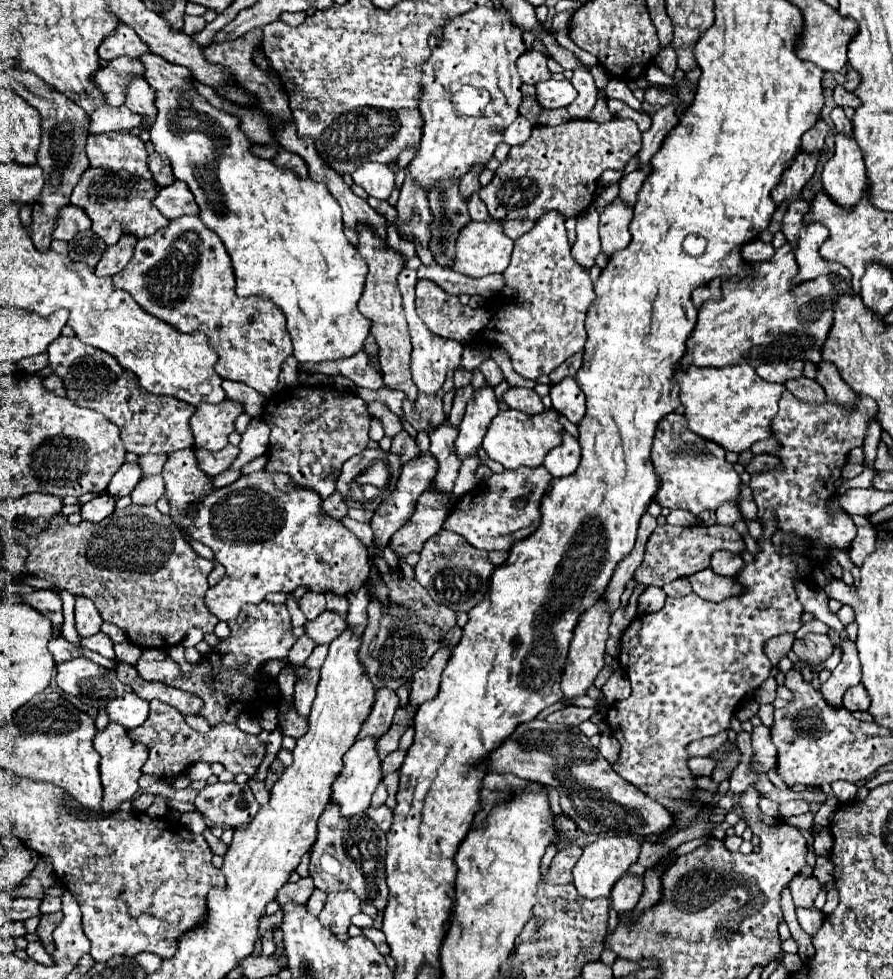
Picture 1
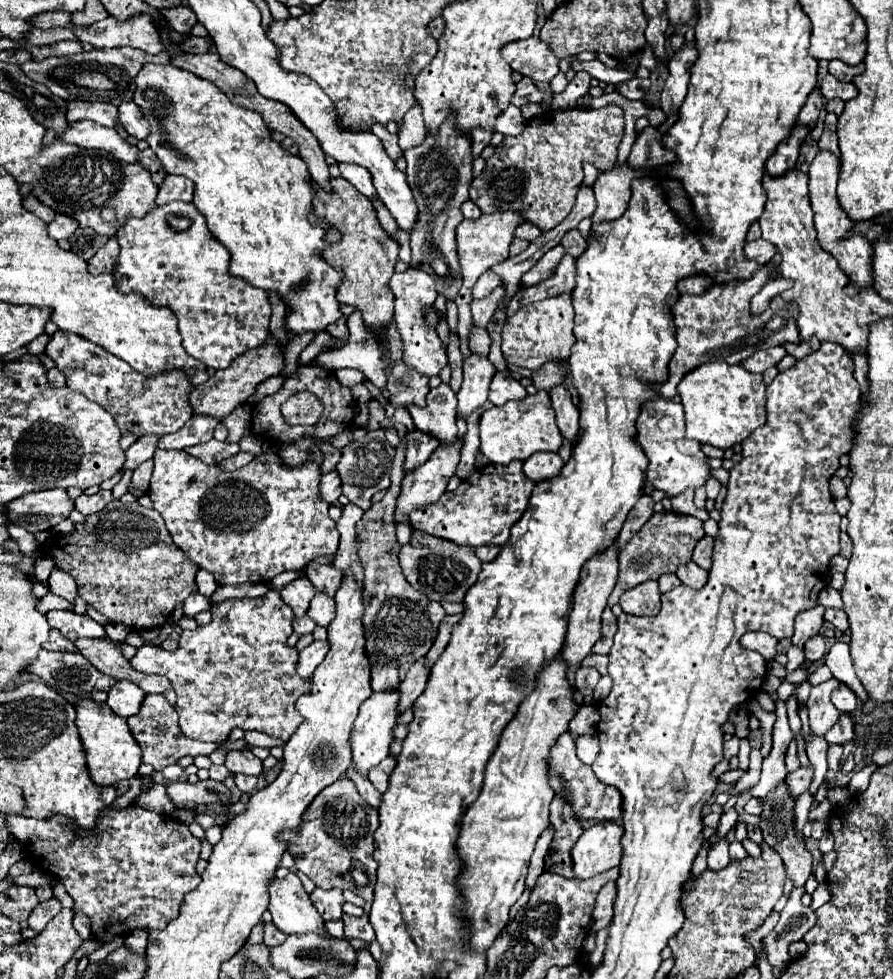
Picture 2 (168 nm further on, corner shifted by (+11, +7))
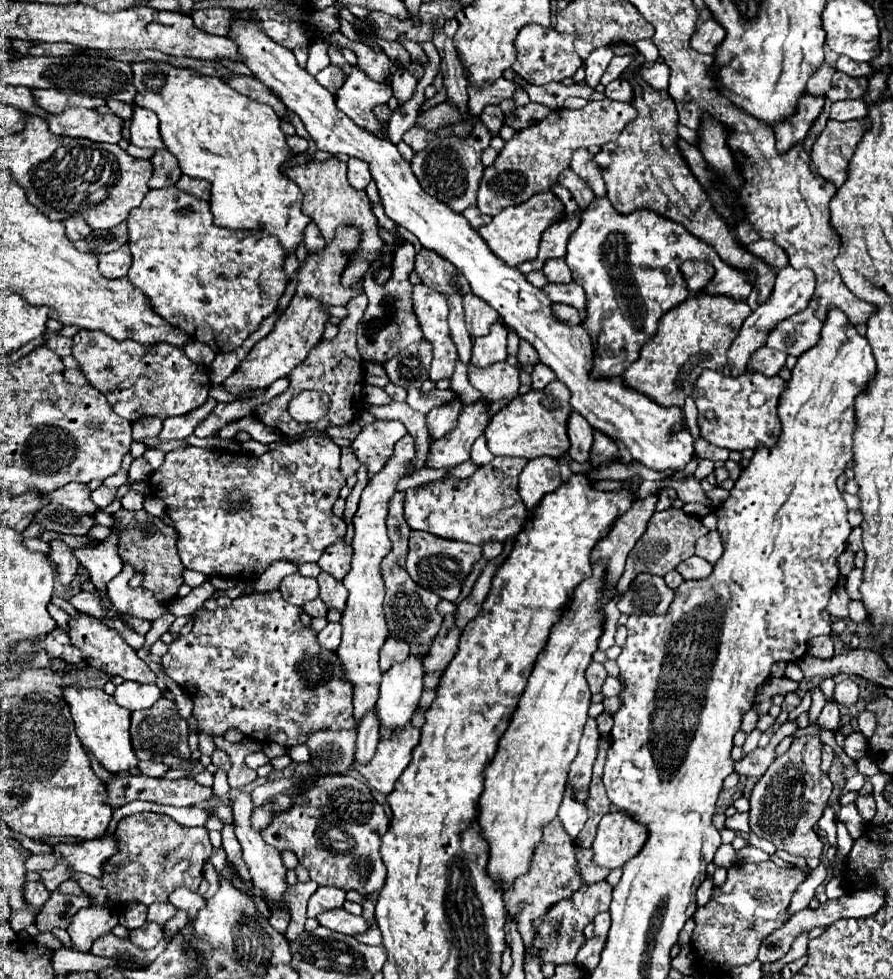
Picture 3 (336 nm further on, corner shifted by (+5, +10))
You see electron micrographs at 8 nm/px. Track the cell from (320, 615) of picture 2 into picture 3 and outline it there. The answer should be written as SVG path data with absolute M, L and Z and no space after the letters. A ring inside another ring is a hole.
M321 573L317 577L319 581L319 589L321 589L321 599L327 605L327 609L337 609L343 611L345 603L347 603L347 589L335 581L329 573Z

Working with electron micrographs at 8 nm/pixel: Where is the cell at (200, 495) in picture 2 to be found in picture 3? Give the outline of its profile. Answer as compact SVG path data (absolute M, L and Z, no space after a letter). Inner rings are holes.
M305 437L301 441L279 445L259 457L245 453L229 453L223 449L185 447L169 451L163 465L153 471L149 483L151 493L167 505L167 515L179 531L179 555L185 569L199 571L207 577L233 577L255 581L275 561L291 561L295 565L317 561L325 547L345 537L347 525L333 515L333 503L345 485L339 473L341 449L329 437Z

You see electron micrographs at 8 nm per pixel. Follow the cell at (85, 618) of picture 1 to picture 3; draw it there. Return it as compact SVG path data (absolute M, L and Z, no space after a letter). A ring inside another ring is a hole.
M55 539L55 541L51 541L51 547L53 549L51 549L49 557L51 557L51 561L57 567L57 577L59 577L59 581L61 581L63 587L71 587L71 583L73 583L73 579L77 575L79 561L71 553L71 547L67 547L63 541Z

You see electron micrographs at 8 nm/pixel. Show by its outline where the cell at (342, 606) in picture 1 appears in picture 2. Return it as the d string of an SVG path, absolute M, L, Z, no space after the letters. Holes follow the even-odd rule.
M309 564L307 566L307 578L313 582L313 586L321 592L325 592L327 596L335 596L339 584L341 584L341 578L343 578L343 572L339 568L335 568L333 564Z

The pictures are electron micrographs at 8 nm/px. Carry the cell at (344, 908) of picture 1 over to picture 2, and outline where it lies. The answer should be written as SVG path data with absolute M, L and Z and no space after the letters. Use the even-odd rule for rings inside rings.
M315 888L309 896L311 896L311 902L323 920L339 920L341 918L341 914L343 914L341 906L343 906L345 898L339 888L335 888L335 890L333 888L331 890Z

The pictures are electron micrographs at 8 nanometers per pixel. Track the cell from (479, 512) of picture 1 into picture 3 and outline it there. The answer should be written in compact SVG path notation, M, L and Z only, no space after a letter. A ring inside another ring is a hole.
M495 457L467 479L447 475L445 483L427 487L423 491L407 489L405 519L409 527L475 545L483 545L487 541L503 543L507 537L517 537L527 519L527 507L523 505L517 489L519 473L525 463L527 461L523 461L523 457Z

